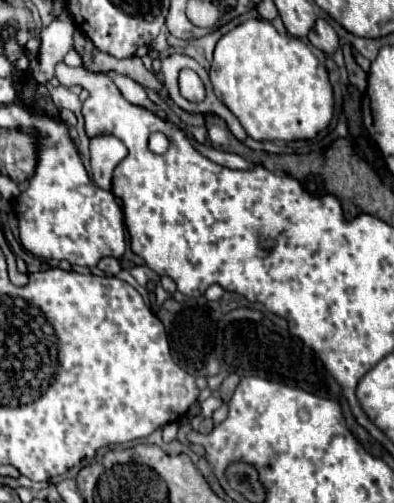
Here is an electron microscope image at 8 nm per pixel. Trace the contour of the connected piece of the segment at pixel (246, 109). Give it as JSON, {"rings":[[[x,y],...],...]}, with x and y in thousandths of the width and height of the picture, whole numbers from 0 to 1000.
{"rings":[[[632,38],[566,70],[530,141],[546,189],[652,280],[794,276],[845,237],[845,177],[825,125],[749,74],[713,70],[668,38]]]}

